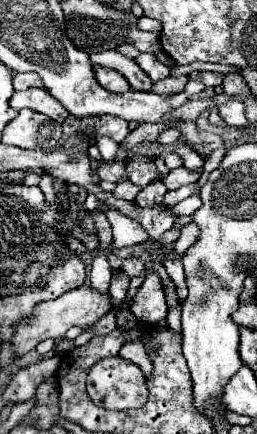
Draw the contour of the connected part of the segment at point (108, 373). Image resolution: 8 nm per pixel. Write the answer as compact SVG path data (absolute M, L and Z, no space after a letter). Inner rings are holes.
M120 356L114 358L104 358L100 362L96 362L96 366L92 366L88 380L86 380L86 390L90 400L100 406L100 408L108 408L108 410L132 410L132 408L142 408L148 400L148 388L146 388L146 378L142 374L142 370L130 362L124 360Z

